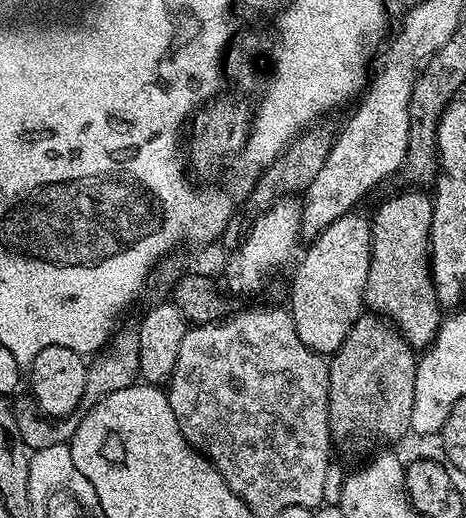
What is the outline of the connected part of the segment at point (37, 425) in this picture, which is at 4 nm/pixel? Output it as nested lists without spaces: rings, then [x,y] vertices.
[[[137,330],[122,331],[116,337],[114,335],[109,340],[105,350],[95,354],[92,362],[87,366],[86,388],[84,389],[84,397],[80,401],[78,410],[66,416],[64,419],[51,419],[49,417],[37,417],[38,419],[34,419],[35,412],[33,410],[31,410],[32,412],[21,410],[17,412],[20,437],[24,437],[24,445],[28,445],[31,452],[35,452],[40,449],[51,448],[52,445],[60,445],[61,443],[69,444],[70,438],[76,433],[76,429],[80,425],[83,413],[92,410],[104,397],[116,393],[116,389],[134,386],[136,382],[136,368],[138,366]]]

